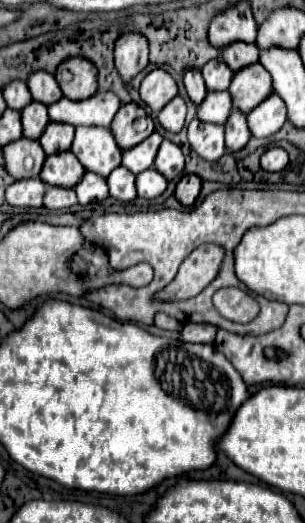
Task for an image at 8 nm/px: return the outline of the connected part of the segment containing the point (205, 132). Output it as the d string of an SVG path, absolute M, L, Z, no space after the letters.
M192 119L188 123L188 141L206 161L218 161L224 155L224 127Z

